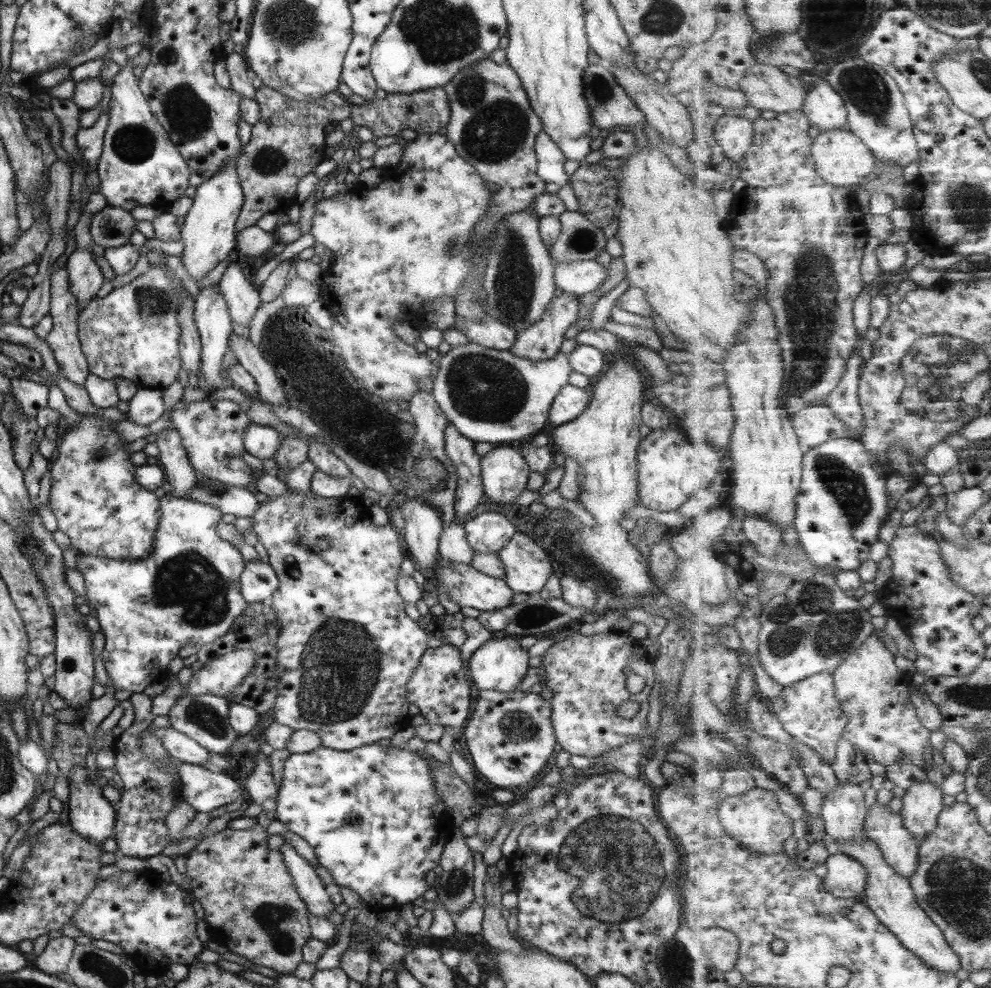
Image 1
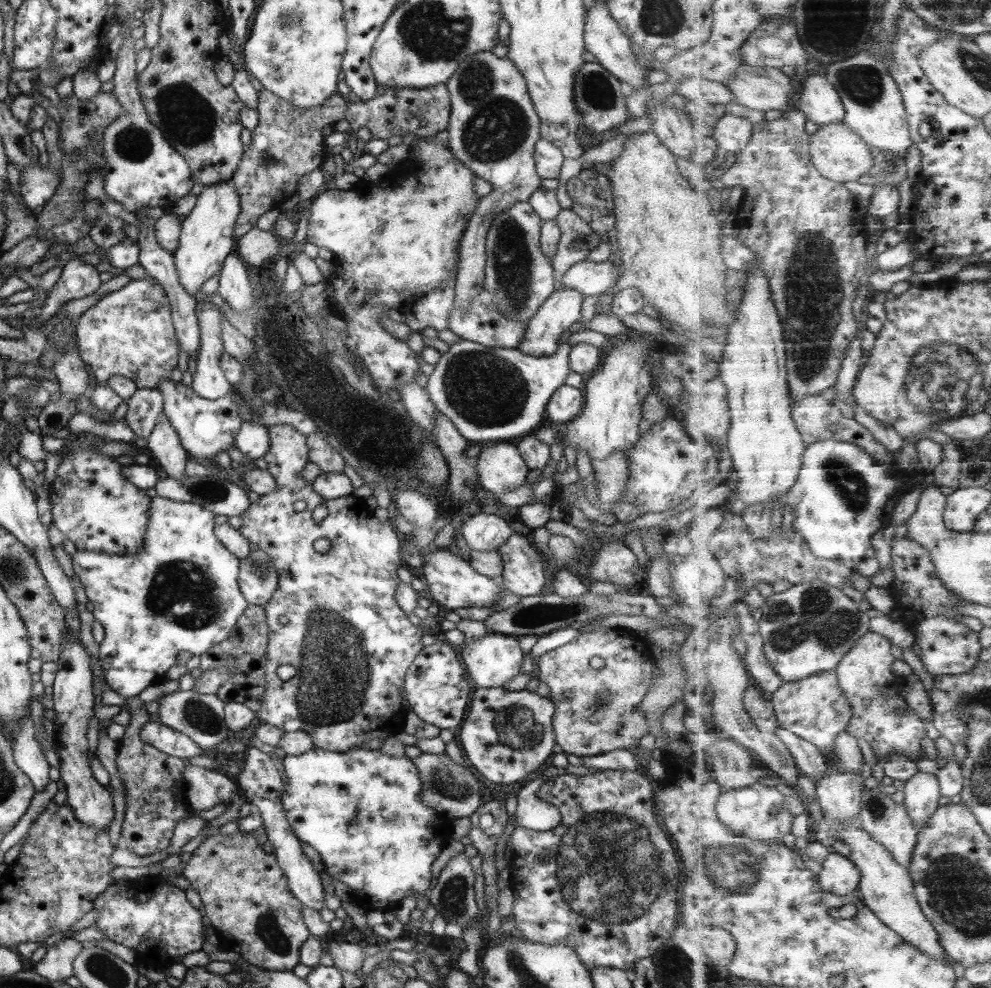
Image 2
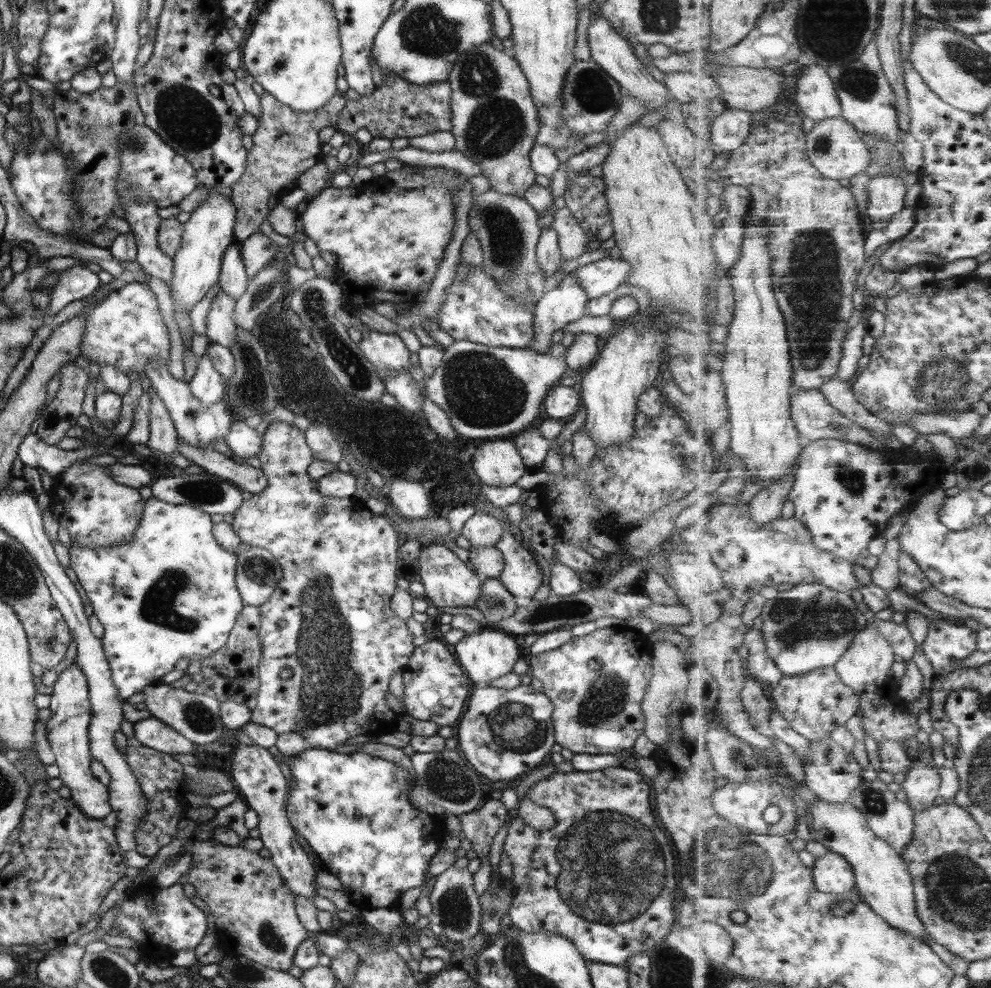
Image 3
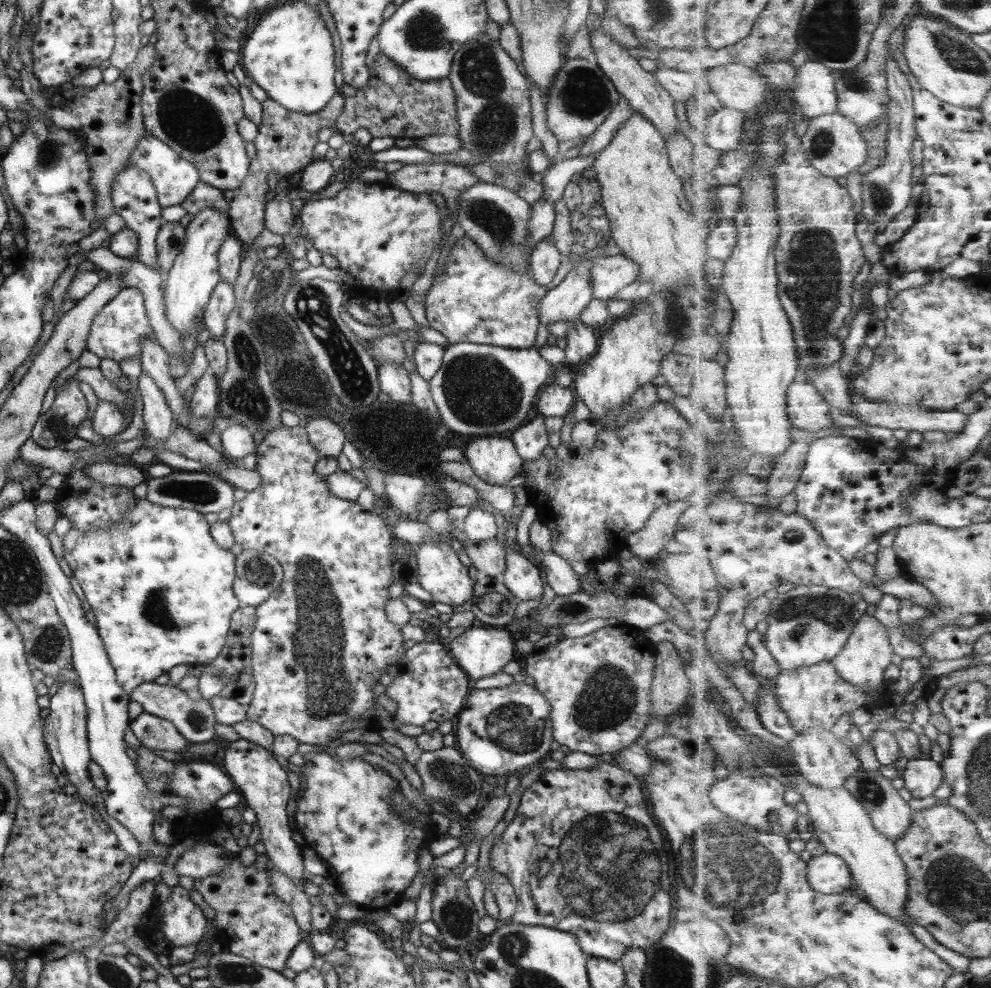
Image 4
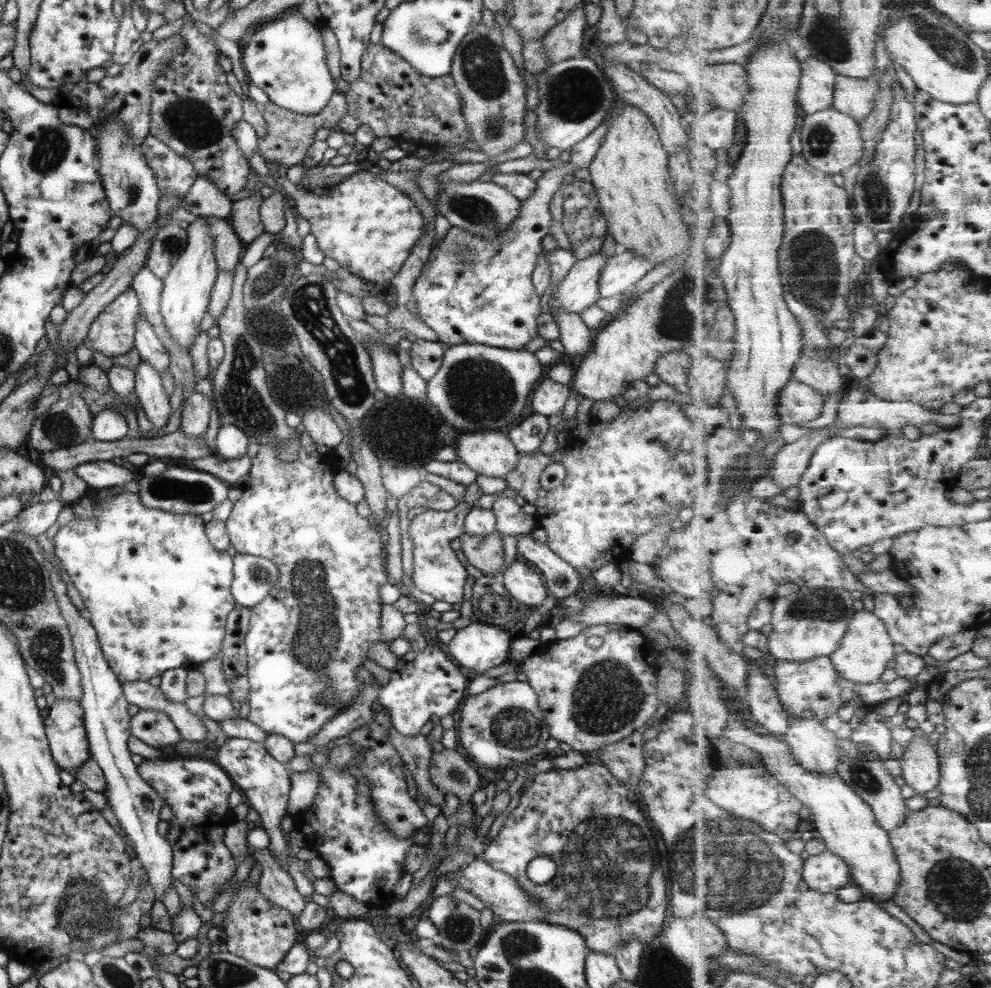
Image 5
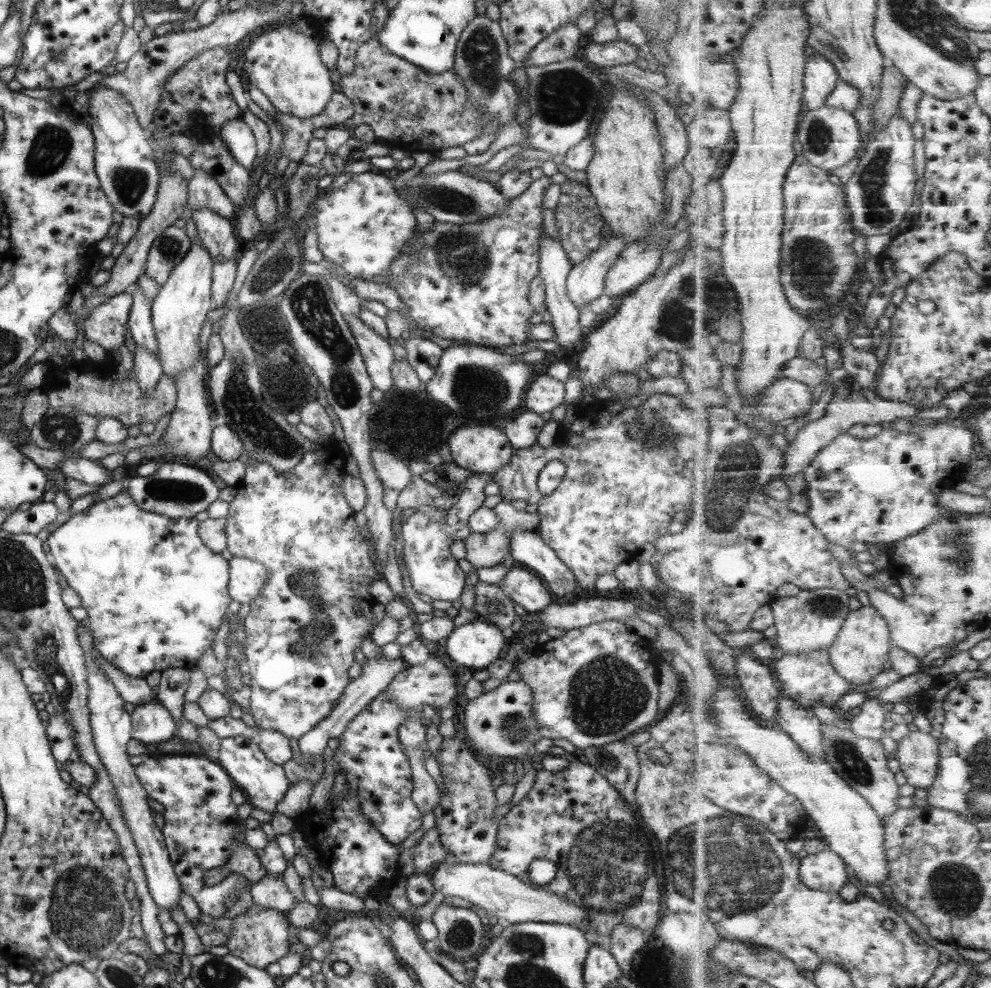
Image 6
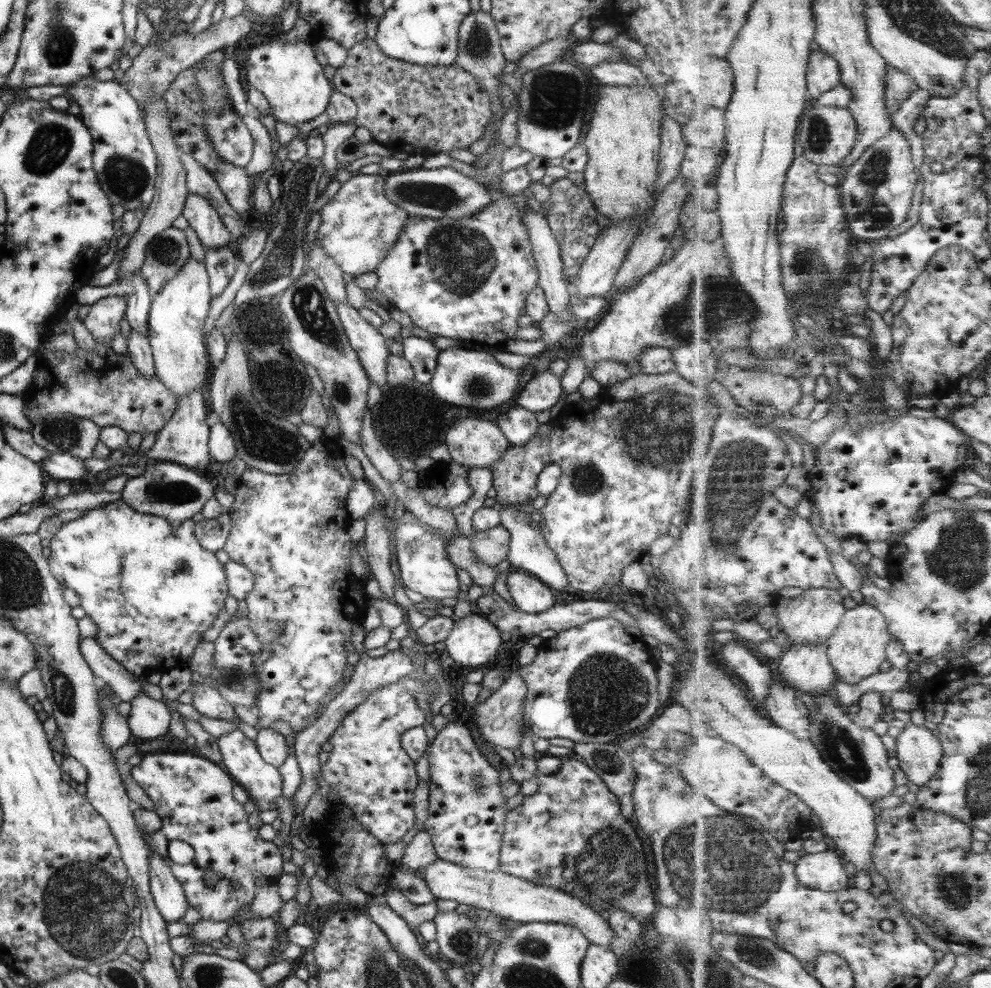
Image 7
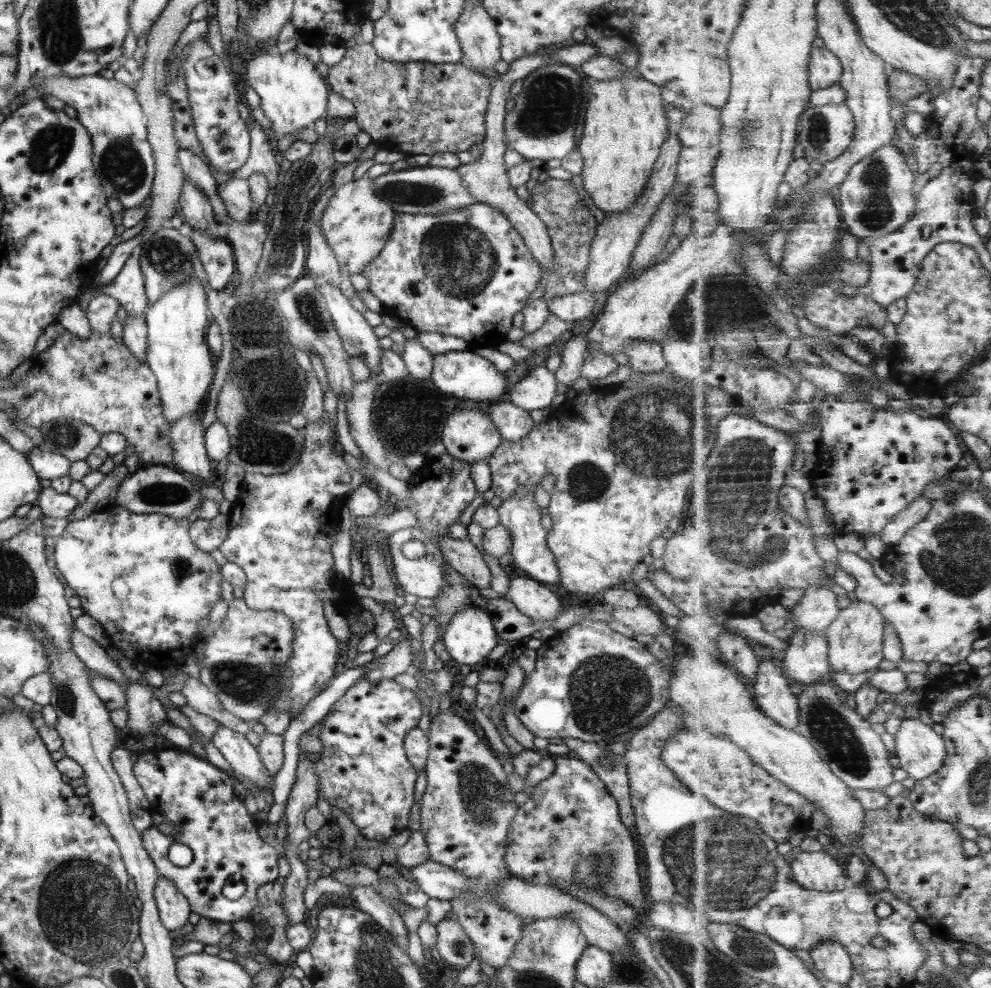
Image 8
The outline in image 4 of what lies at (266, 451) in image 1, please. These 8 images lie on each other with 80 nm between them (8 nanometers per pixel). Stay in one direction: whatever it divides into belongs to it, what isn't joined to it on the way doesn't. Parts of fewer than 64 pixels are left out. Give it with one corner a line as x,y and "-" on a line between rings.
223,424
220,431
220,443
223,456
228,461
244,458
255,451
252,433
240,424

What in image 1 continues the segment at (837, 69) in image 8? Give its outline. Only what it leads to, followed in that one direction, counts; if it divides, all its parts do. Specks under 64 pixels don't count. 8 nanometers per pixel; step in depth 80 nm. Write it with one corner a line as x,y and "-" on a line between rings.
812,79
802,112
821,132
848,128
849,112
845,101
826,79

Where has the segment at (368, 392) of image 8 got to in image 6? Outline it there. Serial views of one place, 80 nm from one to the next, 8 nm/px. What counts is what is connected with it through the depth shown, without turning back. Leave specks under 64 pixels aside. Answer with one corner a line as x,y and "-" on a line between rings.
371,446
369,461
375,467
377,479
379,479
385,488
401,492
409,484
409,480
413,476
408,470
408,466
405,466
403,462
400,462
397,458
393,458
387,452
377,450
375,446

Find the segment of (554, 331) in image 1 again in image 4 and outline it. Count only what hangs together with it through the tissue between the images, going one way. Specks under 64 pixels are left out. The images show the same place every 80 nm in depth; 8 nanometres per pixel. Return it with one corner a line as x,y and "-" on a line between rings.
589,257
579,262
577,266
573,266
558,285
546,291
546,294
541,297
537,306
538,321
546,324
557,321
572,321
579,317
579,313
589,300
592,299
592,286
590,283
590,270
592,262

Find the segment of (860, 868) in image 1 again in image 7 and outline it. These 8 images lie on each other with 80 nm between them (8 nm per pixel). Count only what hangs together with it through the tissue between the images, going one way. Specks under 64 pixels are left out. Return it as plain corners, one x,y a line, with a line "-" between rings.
837,850
805,853
795,863
798,879
809,888
829,892
849,886
851,870

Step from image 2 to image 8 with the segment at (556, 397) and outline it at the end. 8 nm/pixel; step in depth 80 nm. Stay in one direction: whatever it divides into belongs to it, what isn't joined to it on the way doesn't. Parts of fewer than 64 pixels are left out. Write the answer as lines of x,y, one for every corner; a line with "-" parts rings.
543,365
531,368
514,385
506,388
509,402
525,412
548,408
555,395
555,377

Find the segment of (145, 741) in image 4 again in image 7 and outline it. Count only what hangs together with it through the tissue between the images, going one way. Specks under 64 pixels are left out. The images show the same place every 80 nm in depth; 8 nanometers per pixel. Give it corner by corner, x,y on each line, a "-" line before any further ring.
139,691
130,698
130,711
126,717
130,734
142,740
152,740
168,733
170,709

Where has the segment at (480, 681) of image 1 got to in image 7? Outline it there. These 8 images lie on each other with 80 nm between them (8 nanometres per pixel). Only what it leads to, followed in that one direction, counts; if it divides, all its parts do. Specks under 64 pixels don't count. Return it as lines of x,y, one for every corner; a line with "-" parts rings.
474,610
453,623
444,640
444,650
453,662
481,666
494,658
502,643
500,632
485,616

